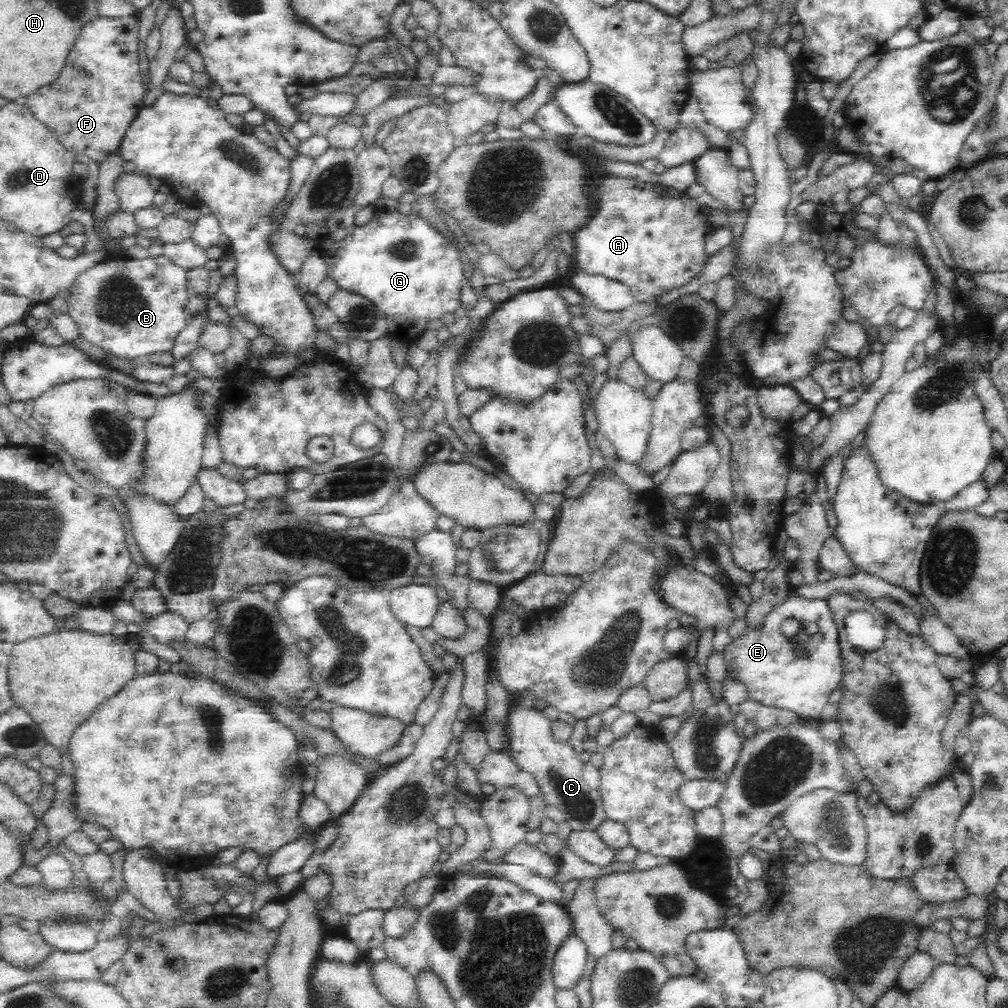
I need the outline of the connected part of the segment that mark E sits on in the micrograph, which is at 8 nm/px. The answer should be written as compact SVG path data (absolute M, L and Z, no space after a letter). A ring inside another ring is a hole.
M795 588L780 604L771 608L759 623L747 623L737 635L732 635L726 642L726 646L723 646L717 653L724 660L726 673L732 676L732 679L744 684L744 688L748 692L748 699L764 706L789 710L804 723L815 723L820 721L821 710L827 704L826 697L837 688L840 680L842 661L840 660L838 635L827 599L806 596ZM792 617L802 624L802 628L796 636L785 637L780 630L780 624L786 618ZM802 639L808 639L812 645L810 658L798 658L794 654L793 641Z

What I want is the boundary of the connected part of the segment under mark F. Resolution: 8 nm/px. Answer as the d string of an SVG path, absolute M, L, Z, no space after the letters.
M94 15L89 22L81 26L79 33L74 37L66 62L64 62L64 68L58 74L60 82L54 80L23 98L36 118L58 137L64 147L73 152L82 152L98 162L107 155L107 152L118 148L130 121L143 105L144 86L137 54L138 30L138 16L111 19Z

